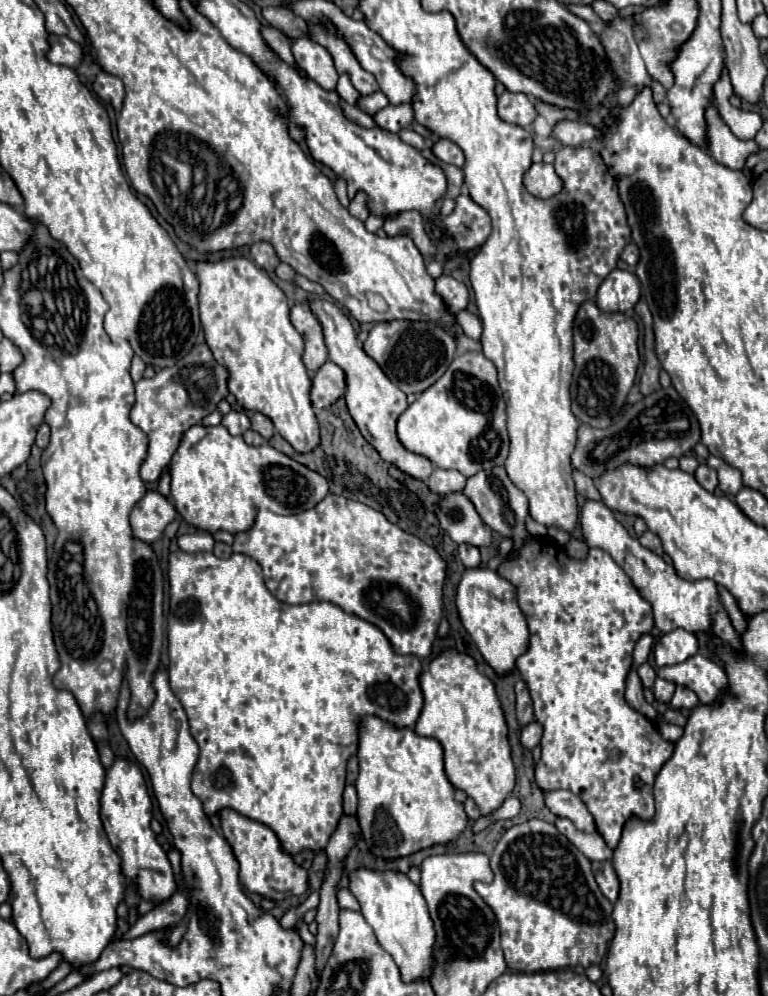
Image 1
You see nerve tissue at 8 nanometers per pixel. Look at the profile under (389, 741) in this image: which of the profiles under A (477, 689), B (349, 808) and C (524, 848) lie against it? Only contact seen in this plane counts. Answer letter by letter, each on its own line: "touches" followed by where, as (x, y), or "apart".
A: touches (443, 754)
B: touches (357, 798)
C: apart

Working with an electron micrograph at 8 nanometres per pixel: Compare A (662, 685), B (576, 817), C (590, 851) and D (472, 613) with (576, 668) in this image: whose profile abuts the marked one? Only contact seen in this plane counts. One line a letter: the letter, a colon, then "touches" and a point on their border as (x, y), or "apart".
A: apart
B: touches (580, 799)
C: touches (604, 840)
D: touches (522, 613)

